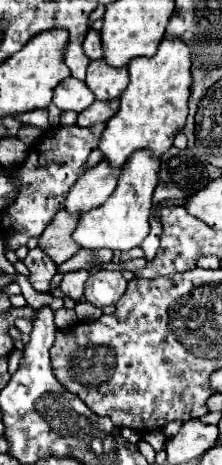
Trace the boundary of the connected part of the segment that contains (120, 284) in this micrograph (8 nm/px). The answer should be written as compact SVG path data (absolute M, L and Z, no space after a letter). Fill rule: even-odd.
M100 270L86 280L84 296L94 306L106 308L106 306L112 306L120 300L120 296L126 292L126 284L128 282L124 280L122 272Z

